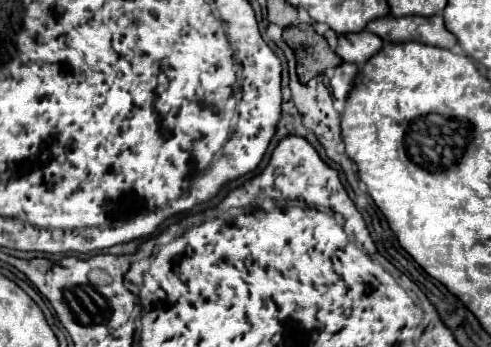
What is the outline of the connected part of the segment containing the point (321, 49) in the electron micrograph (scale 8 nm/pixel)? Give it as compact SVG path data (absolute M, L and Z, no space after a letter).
M296 23L292 27L284 27L282 37L294 49L298 61L298 77L302 83L308 83L326 67L338 67L342 63L326 39L318 35L310 25Z

